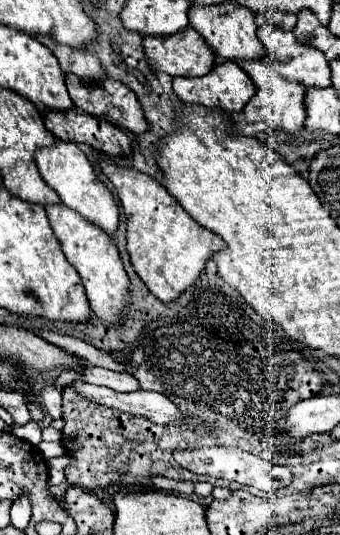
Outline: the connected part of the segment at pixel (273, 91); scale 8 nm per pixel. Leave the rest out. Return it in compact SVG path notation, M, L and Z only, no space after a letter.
M252 60L252 62L238 62L238 66L252 78L256 86L256 94L250 98L250 102L244 106L244 116L246 122L266 122L270 126L280 128L284 134L300 134L304 130L304 118L306 118L306 108L304 108L304 96L306 88L296 86L296 82L286 82L286 78L278 78L270 64L266 60Z

